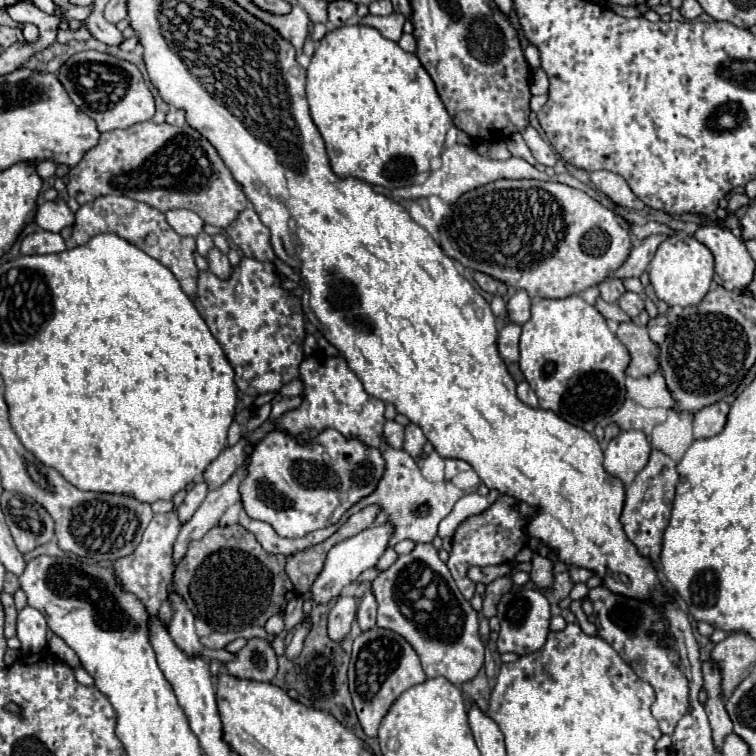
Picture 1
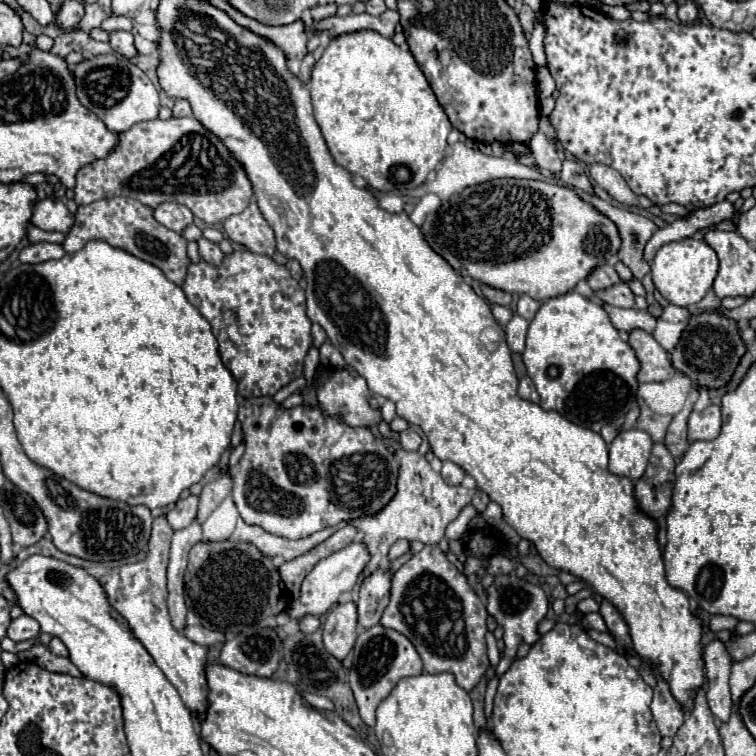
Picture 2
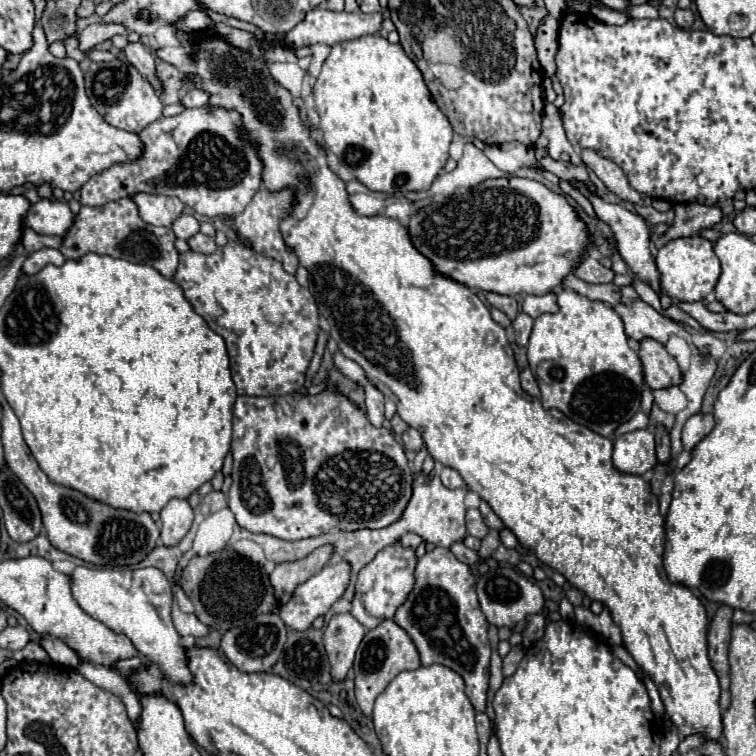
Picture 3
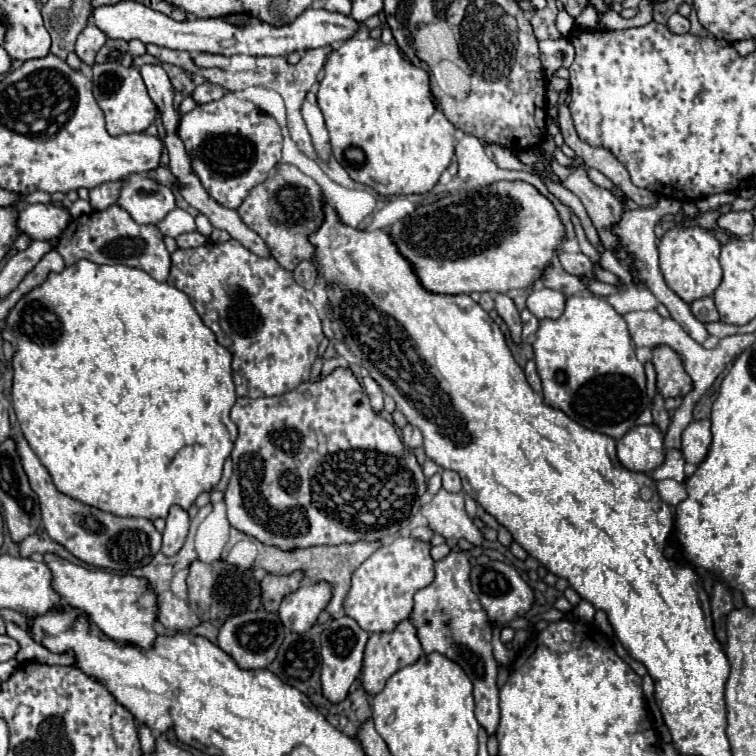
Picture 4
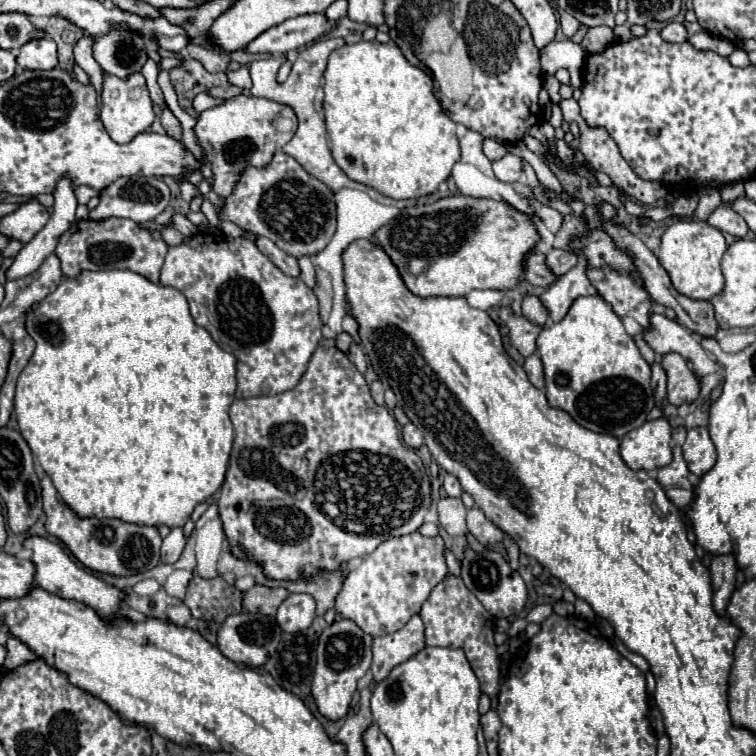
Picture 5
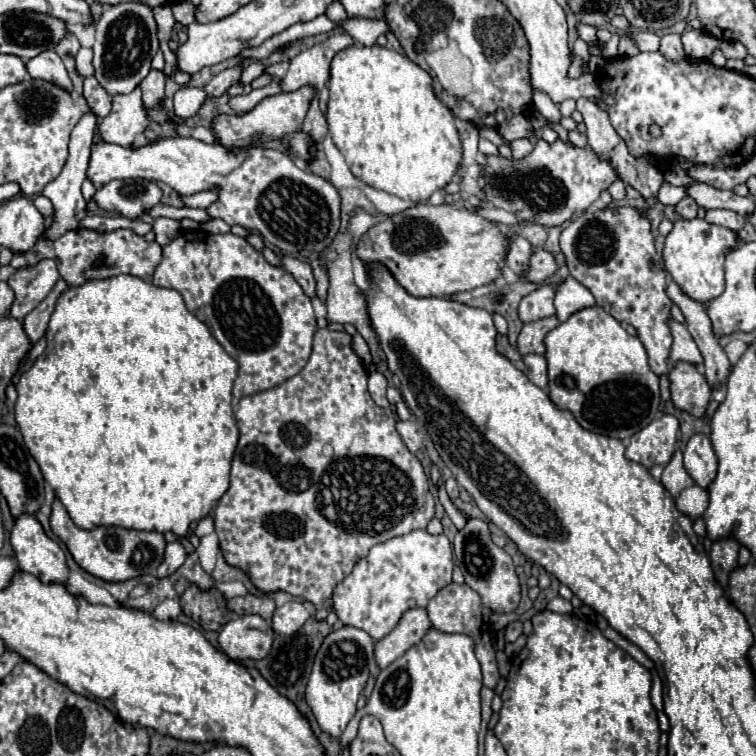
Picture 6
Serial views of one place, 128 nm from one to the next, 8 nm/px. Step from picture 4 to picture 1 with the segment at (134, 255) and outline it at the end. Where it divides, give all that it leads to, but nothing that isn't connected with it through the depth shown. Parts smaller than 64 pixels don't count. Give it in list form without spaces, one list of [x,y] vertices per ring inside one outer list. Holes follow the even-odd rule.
[[[100,196],[94,202],[88,202],[80,206],[76,212],[76,222],[72,226],[72,236],[66,240],[66,248],[76,248],[80,244],[86,244],[92,236],[100,232],[112,232],[118,234],[120,238],[128,240],[130,244],[136,244],[140,250],[148,252],[154,260],[160,260],[180,282],[182,290],[192,298],[196,294],[196,276],[198,268],[194,264],[194,248],[196,240],[192,236],[180,236],[176,234],[168,222],[164,220],[164,214],[144,202],[136,202],[128,196]]]

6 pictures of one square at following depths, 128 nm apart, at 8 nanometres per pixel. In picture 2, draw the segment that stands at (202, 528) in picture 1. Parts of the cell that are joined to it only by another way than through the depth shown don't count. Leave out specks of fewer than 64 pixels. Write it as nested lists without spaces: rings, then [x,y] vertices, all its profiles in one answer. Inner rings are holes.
[[[194,520],[188,528],[178,530],[172,538],[170,546],[170,564],[168,564],[168,610],[170,618],[176,630],[182,630],[186,626],[184,614],[184,570],[188,564],[188,552],[190,548],[202,540],[200,524]]]

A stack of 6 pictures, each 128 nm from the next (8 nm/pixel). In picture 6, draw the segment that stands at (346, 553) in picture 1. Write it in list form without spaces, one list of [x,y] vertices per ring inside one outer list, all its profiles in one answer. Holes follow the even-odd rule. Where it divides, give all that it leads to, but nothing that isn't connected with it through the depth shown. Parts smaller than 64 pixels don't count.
[[[290,600],[284,606],[278,606],[272,618],[272,630],[280,636],[294,634],[310,618],[308,608],[300,600]]]

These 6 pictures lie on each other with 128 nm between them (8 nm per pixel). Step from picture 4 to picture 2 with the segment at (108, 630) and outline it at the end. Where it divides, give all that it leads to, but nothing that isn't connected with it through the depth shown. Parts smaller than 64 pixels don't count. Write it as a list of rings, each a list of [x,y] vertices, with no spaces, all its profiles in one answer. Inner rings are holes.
[[[158,516],[152,526],[152,538],[148,542],[148,556],[142,562],[136,564],[124,564],[112,568],[98,578],[102,584],[110,606],[126,618],[130,624],[130,630],[134,638],[142,642],[142,646],[148,650],[148,654],[154,658],[156,666],[164,672],[164,676],[170,680],[170,684],[178,690],[184,706],[188,710],[198,710],[204,714],[206,710],[206,676],[204,676],[204,664],[206,664],[206,646],[190,642],[182,632],[178,632],[172,626],[166,598],[166,568],[168,568],[168,550],[172,540],[172,528],[168,526],[164,516]]]

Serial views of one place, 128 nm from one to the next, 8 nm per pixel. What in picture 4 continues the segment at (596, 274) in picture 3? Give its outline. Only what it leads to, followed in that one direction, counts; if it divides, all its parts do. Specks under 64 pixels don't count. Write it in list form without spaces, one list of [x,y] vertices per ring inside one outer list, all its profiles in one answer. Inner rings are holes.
[[[560,250],[558,252],[558,262],[572,276],[588,276],[588,278],[594,278],[594,274],[592,274],[592,262],[582,252],[572,254],[572,252],[562,252]]]

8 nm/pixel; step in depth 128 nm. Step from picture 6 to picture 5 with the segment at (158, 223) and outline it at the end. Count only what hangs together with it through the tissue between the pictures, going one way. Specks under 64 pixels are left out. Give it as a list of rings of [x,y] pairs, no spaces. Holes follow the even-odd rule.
[[[168,222],[168,224],[162,228],[162,238],[164,238],[164,242],[166,242],[168,246],[176,246],[176,244],[180,244],[180,242],[184,240],[184,236],[172,226],[172,222]]]

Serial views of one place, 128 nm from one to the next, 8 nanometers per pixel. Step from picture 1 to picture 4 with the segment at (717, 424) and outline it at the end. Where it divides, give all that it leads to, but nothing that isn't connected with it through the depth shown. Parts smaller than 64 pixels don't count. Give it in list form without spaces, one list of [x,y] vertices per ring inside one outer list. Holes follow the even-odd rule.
[[[698,420],[692,422],[684,432],[682,432],[682,454],[686,462],[700,466],[710,450],[710,420]]]

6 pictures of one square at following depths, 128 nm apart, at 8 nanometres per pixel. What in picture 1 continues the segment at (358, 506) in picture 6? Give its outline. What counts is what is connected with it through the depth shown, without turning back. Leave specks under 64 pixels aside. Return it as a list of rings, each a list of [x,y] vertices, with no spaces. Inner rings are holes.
[[[324,428],[310,440],[298,440],[286,430],[270,430],[250,452],[246,478],[240,484],[244,510],[250,518],[270,524],[284,538],[300,538],[318,528],[336,524],[342,514],[362,498],[370,496],[384,476],[386,460],[380,448],[366,446],[356,436],[346,438],[334,428]]]

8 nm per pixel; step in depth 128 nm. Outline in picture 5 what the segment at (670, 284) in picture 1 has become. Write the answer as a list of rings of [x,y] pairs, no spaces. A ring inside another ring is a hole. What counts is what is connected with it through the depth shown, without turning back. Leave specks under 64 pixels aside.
[[[676,220],[672,222],[660,244],[658,260],[666,268],[674,288],[694,300],[710,300],[712,296],[720,294],[724,288],[724,276],[720,272],[720,260],[726,252],[726,240],[722,232],[708,222],[700,220]]]

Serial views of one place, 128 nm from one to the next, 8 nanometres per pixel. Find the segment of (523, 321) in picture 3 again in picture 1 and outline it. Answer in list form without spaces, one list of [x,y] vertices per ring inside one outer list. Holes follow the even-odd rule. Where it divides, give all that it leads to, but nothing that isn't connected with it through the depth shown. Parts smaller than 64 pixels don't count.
[[[506,324],[502,330],[500,330],[500,336],[498,336],[498,350],[500,350],[500,356],[506,364],[510,362],[516,362],[518,356],[520,356],[520,348],[518,348],[518,342],[520,342],[520,332],[522,332],[522,326],[518,324]]]

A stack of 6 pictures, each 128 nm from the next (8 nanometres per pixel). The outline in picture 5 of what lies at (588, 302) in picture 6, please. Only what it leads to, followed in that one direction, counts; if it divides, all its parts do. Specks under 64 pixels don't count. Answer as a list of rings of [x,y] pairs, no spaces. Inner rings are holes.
[[[578,260],[576,268],[572,268],[568,274],[560,276],[542,296],[540,300],[550,312],[550,318],[554,322],[560,322],[566,312],[570,310],[572,302],[580,296],[592,296],[596,294],[596,288],[590,284],[584,272],[584,260]]]

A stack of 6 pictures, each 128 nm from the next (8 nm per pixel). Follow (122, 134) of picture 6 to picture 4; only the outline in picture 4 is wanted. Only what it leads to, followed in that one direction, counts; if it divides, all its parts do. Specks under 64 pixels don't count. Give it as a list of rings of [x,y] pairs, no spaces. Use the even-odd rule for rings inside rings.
[[[114,60],[114,62],[94,64],[92,72],[94,72],[94,78],[92,78],[94,98],[106,116],[106,130],[110,136],[144,132],[156,120],[158,108],[150,100],[148,90],[144,88],[144,80],[136,68],[126,68],[122,66],[122,62]]]

